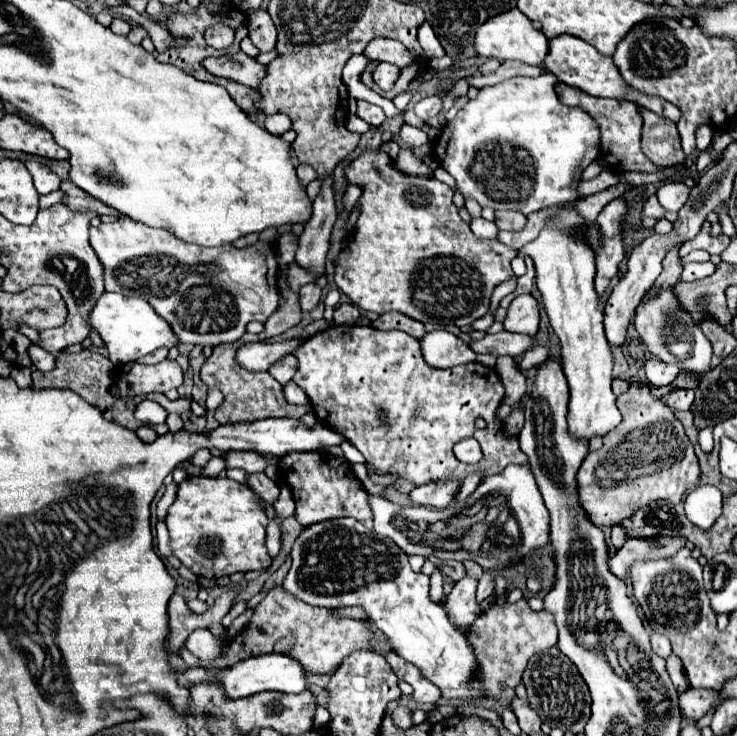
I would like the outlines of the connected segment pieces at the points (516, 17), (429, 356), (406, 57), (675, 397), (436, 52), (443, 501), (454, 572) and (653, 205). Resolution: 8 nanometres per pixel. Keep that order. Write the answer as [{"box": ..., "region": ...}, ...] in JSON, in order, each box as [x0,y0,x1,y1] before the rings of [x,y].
[{"box":[474,9,548,65],"region":[[[510,9],[508,13],[496,15],[490,21],[486,21],[484,25],[480,25],[474,47],[476,47],[476,53],[486,59],[500,59],[500,61],[518,59],[528,65],[540,65],[548,53],[548,39],[544,37],[544,33],[534,29],[532,21],[528,17],[524,17],[524,13],[520,13],[520,9]]]},{"box":[420,331,476,369],"region":[[[448,331],[426,333],[426,341],[420,341],[420,347],[426,365],[434,369],[450,369],[454,365],[476,361],[472,349],[468,349],[464,341]]]},{"box":[364,37,416,69],"region":[[[388,37],[372,39],[368,43],[364,55],[368,59],[374,59],[374,61],[392,63],[398,69],[404,69],[404,67],[408,67],[408,65],[412,65],[416,61],[416,57],[400,41],[394,41],[394,39],[388,39]]]},{"box":[666,389,694,411],"region":[[[676,389],[676,391],[666,395],[666,405],[670,409],[682,409],[682,411],[690,409],[692,401],[694,401],[694,391],[692,389]]]},{"box":[418,23,444,57],"region":[[[424,23],[418,29],[418,41],[420,41],[420,45],[428,57],[444,57],[444,49],[442,49],[440,41],[436,39],[430,23]]]},{"box":[410,479,462,509],"region":[[[460,479],[432,481],[432,483],[426,483],[426,485],[420,485],[420,487],[412,489],[410,497],[412,497],[412,501],[416,505],[444,509],[444,507],[448,507],[454,501],[456,491],[460,489],[460,485],[462,485]]]},{"box":[444,561,466,583],"region":[[[448,561],[448,563],[444,563],[444,575],[448,575],[456,583],[456,581],[460,581],[466,575],[466,571],[464,571],[464,565],[462,563]]]},{"box":[642,195,664,217],"region":[[[652,195],[652,197],[648,197],[646,199],[646,203],[644,203],[644,211],[642,211],[646,217],[664,217],[664,209],[662,209],[662,205],[658,203],[658,199],[656,199],[656,195]]]}]

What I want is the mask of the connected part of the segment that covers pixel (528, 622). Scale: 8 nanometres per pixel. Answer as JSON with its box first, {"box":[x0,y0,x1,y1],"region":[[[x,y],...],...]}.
{"box":[468,599,558,707],"region":[[[520,599],[518,603],[506,603],[504,607],[494,605],[492,609],[484,611],[474,621],[468,639],[472,639],[476,657],[480,661],[480,671],[484,677],[482,679],[484,693],[488,693],[488,699],[498,701],[500,707],[508,707],[508,701],[516,697],[514,687],[522,681],[522,673],[526,669],[528,659],[534,653],[554,647],[558,641],[558,631],[552,613],[548,611],[536,613],[528,607],[526,599]]]}

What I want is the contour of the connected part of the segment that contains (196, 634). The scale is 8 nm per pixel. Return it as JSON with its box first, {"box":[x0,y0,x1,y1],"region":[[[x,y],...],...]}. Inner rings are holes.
{"box":[186,629,224,661],"region":[[[196,629],[186,639],[186,649],[204,661],[214,661],[220,657],[220,645],[224,641],[218,641],[208,629]]]}

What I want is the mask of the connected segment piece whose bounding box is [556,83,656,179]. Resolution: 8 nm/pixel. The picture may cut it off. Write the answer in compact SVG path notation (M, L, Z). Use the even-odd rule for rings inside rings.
M558 85L556 87L560 93L560 101L566 105L580 105L586 113L590 113L596 123L602 129L602 143L600 143L600 163L588 165L584 169L582 179L586 177L596 177L602 167L612 167L614 171L656 171L652 163L648 163L648 157L644 157L640 149L640 127L642 127L642 115L638 105L632 105L630 101L612 101L612 99L602 99L602 97L588 97L584 91L570 87L570 85Z

